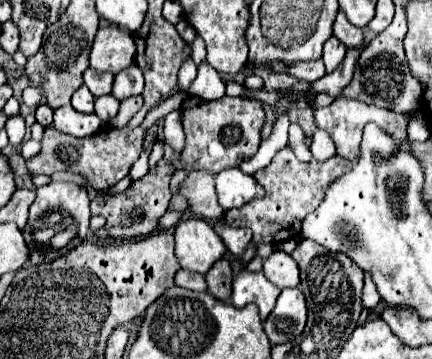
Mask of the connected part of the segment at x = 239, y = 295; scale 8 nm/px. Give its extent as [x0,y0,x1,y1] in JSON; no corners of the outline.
[232,271,280,321]

